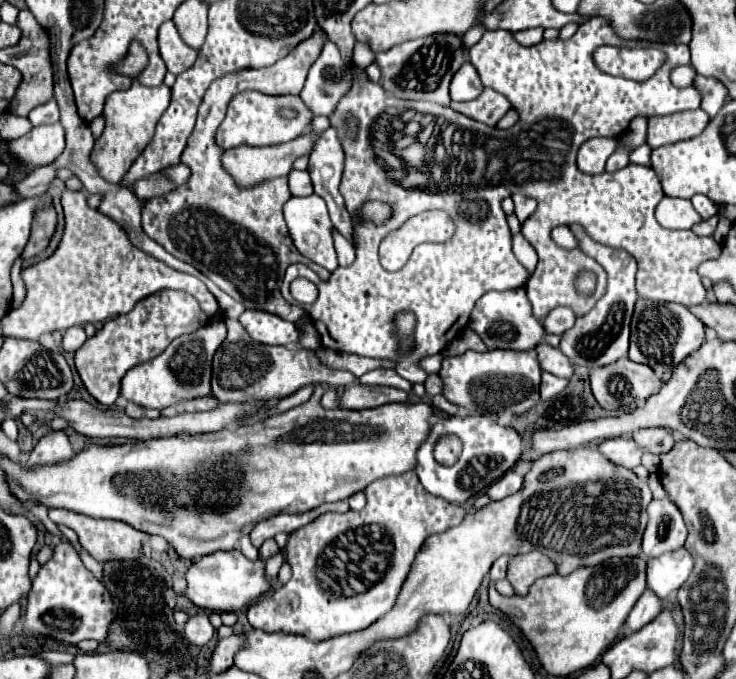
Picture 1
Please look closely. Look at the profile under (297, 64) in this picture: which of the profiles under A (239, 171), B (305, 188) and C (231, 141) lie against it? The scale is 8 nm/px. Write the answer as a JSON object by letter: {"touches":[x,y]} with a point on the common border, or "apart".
{"A":{"touches":[247,185]},"B":{"touches":[288,187]},"C":{"touches":[242,90]}}

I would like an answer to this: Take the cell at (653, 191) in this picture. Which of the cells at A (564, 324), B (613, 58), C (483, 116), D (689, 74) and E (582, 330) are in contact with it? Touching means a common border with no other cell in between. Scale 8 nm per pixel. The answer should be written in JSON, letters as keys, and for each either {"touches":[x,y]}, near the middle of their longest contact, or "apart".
{"A":{"touches":[556,307]},"B":{"touches":[627,47]},"C":{"touches":[471,117]},"D":{"touches":[671,81]},"E":{"touches":[612,247]}}

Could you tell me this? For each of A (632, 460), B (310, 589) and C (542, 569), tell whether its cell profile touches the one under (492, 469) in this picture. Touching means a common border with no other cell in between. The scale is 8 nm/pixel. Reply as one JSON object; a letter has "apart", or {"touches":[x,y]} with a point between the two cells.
{"A":"apart","B":{"touches":[435,495]},"C":"apart"}

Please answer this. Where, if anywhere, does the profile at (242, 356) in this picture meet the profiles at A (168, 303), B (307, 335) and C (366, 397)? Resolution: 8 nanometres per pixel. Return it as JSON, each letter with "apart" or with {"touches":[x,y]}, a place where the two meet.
{"A":"apart","B":{"touches":[306,348]},"C":{"touches":[348,386]}}

